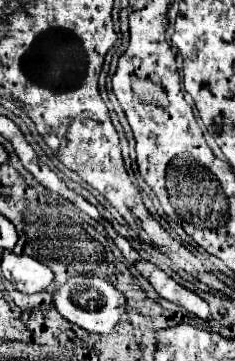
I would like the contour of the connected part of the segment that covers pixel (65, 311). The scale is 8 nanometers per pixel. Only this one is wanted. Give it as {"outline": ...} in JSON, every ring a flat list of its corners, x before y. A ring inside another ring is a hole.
{"outline":[[77,275,67,279,63,285,53,285,47,289,51,293,51,301,55,309,73,325,89,331,89,333,109,333,125,315,125,297,107,281,99,277]]}

